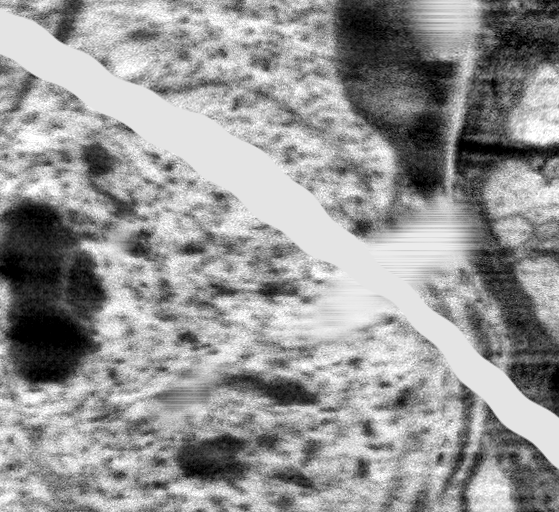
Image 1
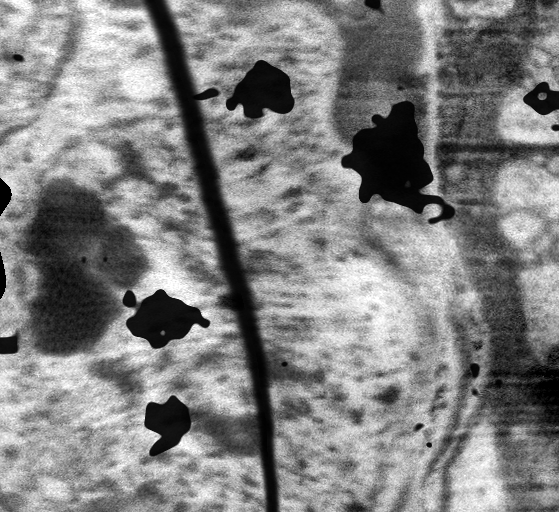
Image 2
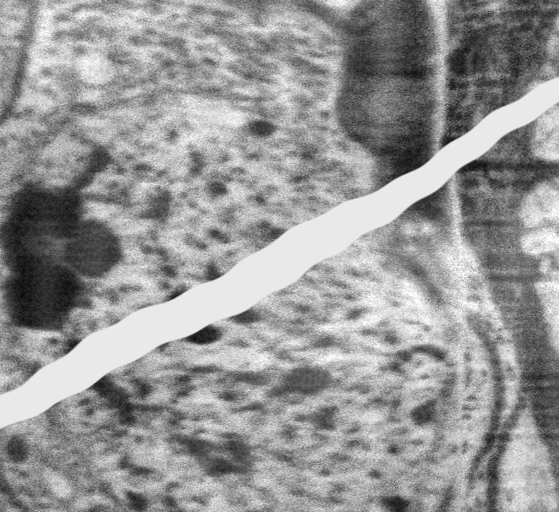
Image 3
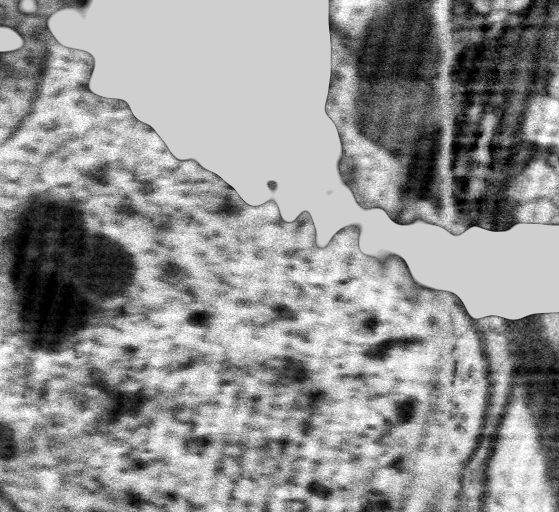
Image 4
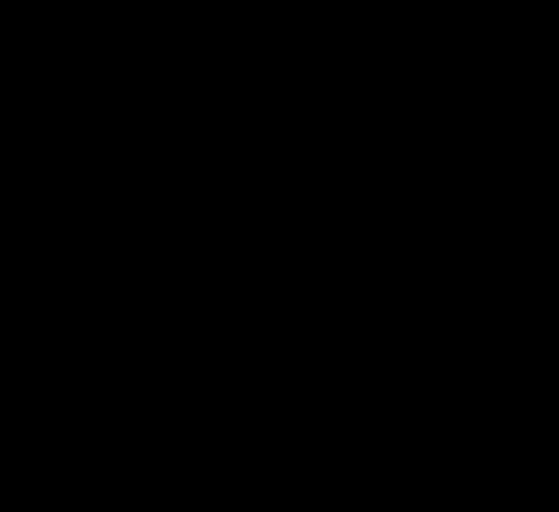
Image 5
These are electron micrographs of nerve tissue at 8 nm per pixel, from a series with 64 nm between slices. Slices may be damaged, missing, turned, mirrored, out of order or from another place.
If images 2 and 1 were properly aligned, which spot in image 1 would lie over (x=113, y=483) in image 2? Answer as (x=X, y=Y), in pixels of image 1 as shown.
(x=95, y=509)

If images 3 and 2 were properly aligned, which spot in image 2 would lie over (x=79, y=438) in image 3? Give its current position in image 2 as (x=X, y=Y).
(x=79, y=436)

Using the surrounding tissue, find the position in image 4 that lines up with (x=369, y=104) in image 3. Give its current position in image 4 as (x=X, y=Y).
(x=381, y=107)

